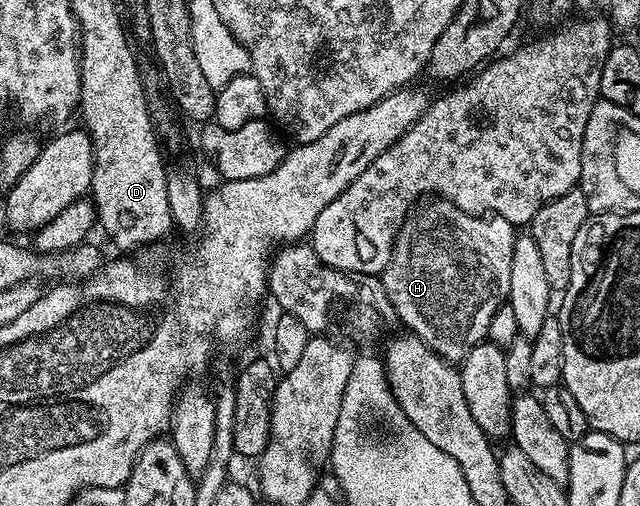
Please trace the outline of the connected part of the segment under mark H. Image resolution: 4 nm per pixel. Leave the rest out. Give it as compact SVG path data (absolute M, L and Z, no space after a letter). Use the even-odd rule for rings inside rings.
M432 196L413 206L408 211L408 215L404 218L404 223L396 234L396 243L392 249L392 255L382 275L386 295L389 296L389 303L393 306L395 317L400 322L401 320L404 321L403 329L415 334L416 337L424 341L430 349L438 356L442 356L446 361L453 364L463 362L464 357L470 352L470 348L474 348L479 342L487 339L490 319L494 317L494 312L498 312L500 306L507 303L508 293L510 292L510 256L514 256L514 240L516 235L517 231L512 223L507 222L505 218L467 214L462 212L462 208L458 208L454 203L446 201L445 198Z

